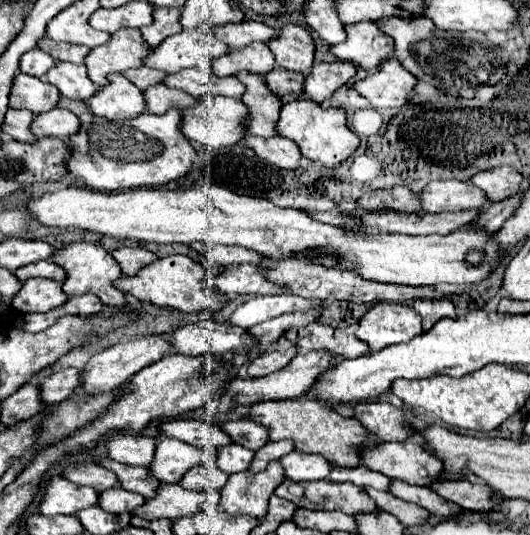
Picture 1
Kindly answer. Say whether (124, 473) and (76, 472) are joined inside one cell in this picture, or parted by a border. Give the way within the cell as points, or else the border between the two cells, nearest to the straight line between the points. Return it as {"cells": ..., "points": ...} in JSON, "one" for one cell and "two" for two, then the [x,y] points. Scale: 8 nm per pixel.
{"cells":"two","points":[[94,462],[97,465],[103,466],[104,468],[106,468],[106,470],[111,470],[118,479],[119,487]]}

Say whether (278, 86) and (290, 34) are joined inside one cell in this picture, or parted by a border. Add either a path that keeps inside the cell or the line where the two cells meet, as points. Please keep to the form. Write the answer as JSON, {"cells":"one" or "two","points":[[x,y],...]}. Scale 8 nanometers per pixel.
{"cells":"two","points":[[275,67],[280,67],[289,71],[299,72],[305,75]]}

